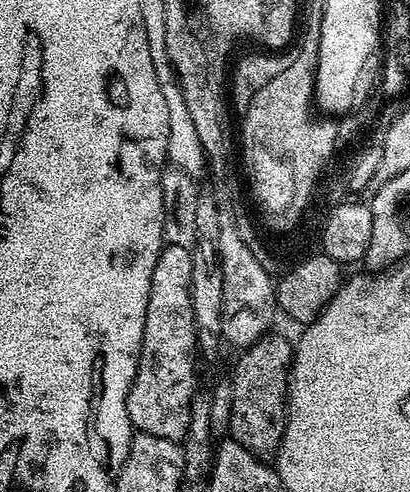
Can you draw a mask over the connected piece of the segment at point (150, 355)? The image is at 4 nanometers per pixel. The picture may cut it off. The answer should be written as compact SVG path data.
M166 243L161 249L159 262L155 262L155 274L151 274L141 353L127 394L129 423L137 432L178 442L184 441L189 433L191 402L199 392L197 327L191 310L192 257L192 251L183 246Z

